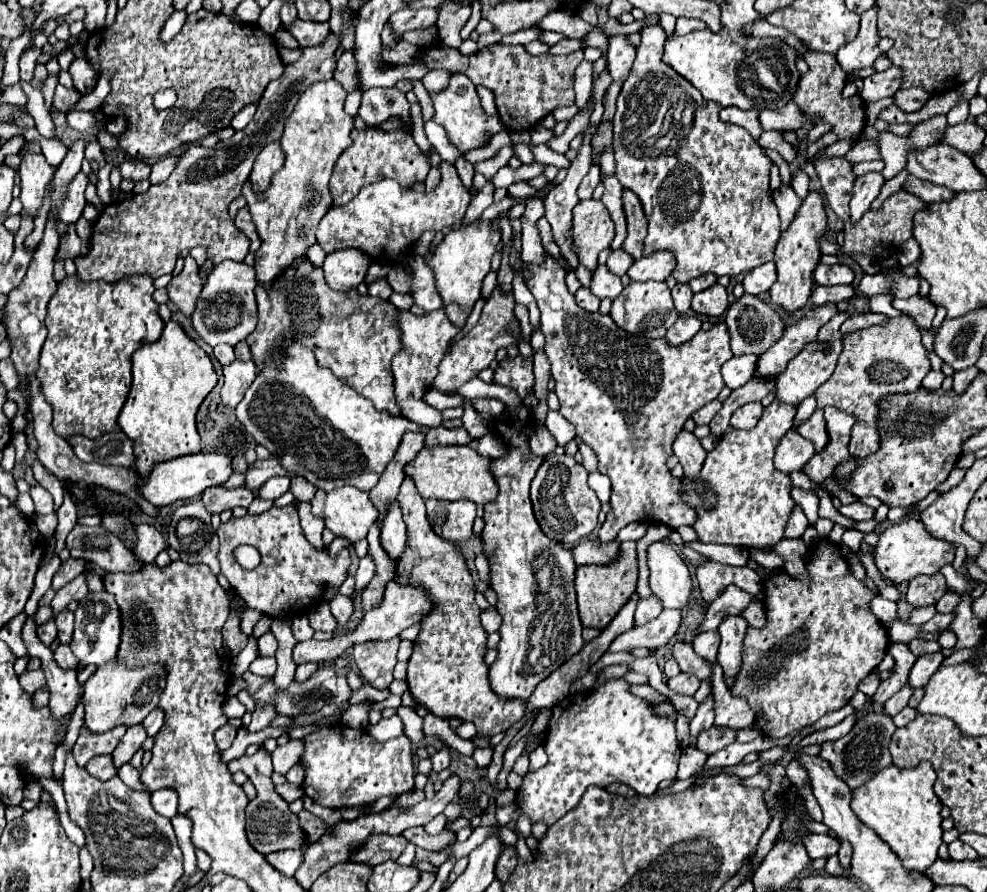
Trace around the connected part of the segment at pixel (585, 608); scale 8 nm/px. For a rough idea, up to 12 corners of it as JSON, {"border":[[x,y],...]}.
{"border":[[637,542],[617,562],[579,566],[583,626],[607,628],[637,588]]}

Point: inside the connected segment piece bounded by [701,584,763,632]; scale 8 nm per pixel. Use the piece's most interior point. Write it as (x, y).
(733, 601)

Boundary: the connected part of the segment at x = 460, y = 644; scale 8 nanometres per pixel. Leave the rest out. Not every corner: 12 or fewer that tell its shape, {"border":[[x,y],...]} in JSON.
{"border":[[405,478],[395,582],[423,588],[413,698],[495,736],[525,712],[483,662],[475,582]]}

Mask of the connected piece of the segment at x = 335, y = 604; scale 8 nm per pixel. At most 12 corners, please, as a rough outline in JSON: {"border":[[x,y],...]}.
{"border":[[337,594],[329,602],[339,626],[353,614],[351,598]]}

